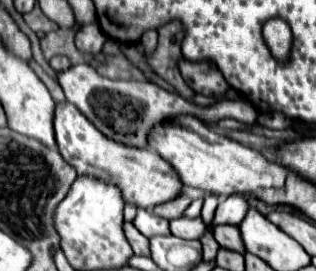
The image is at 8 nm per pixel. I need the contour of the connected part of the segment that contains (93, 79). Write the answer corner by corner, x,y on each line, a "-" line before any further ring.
76,63
58,73
58,83
64,89
64,95
70,103
80,107
80,111
110,139
134,145
134,147
146,147
146,135
148,131
162,121
168,121
180,113
192,113
200,117
202,121
218,123
224,117
232,117
240,123
252,125
256,121
256,109
248,101
222,101
214,107
196,107
184,101
180,95
170,93
162,89
156,83
150,81
112,81
98,75
98,71
88,63

